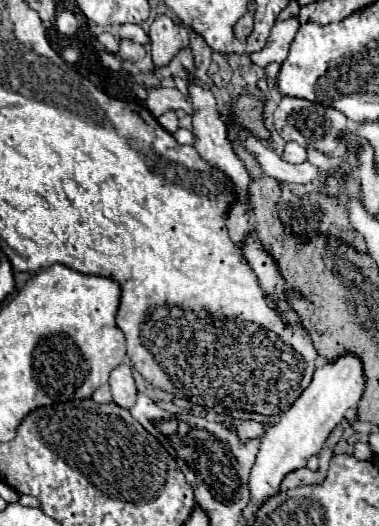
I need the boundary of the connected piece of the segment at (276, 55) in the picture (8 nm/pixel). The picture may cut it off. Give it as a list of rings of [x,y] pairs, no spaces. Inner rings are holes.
[[[293,17],[293,19],[289,19],[289,21],[283,21],[283,23],[277,21],[277,23],[273,25],[273,29],[271,29],[271,35],[269,35],[265,47],[263,47],[261,51],[253,53],[253,55],[251,55],[251,61],[253,61],[255,65],[259,65],[259,67],[265,67],[265,65],[269,65],[269,63],[273,63],[273,61],[281,63],[281,61],[287,57],[289,45],[291,45],[291,41],[295,39],[297,31],[299,31],[299,21],[297,21],[297,17]]]

